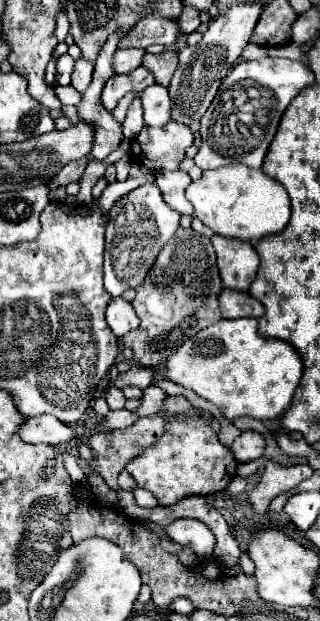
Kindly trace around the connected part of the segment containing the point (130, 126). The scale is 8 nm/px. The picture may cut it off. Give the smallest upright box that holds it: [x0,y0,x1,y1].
[122,99,144,139]

